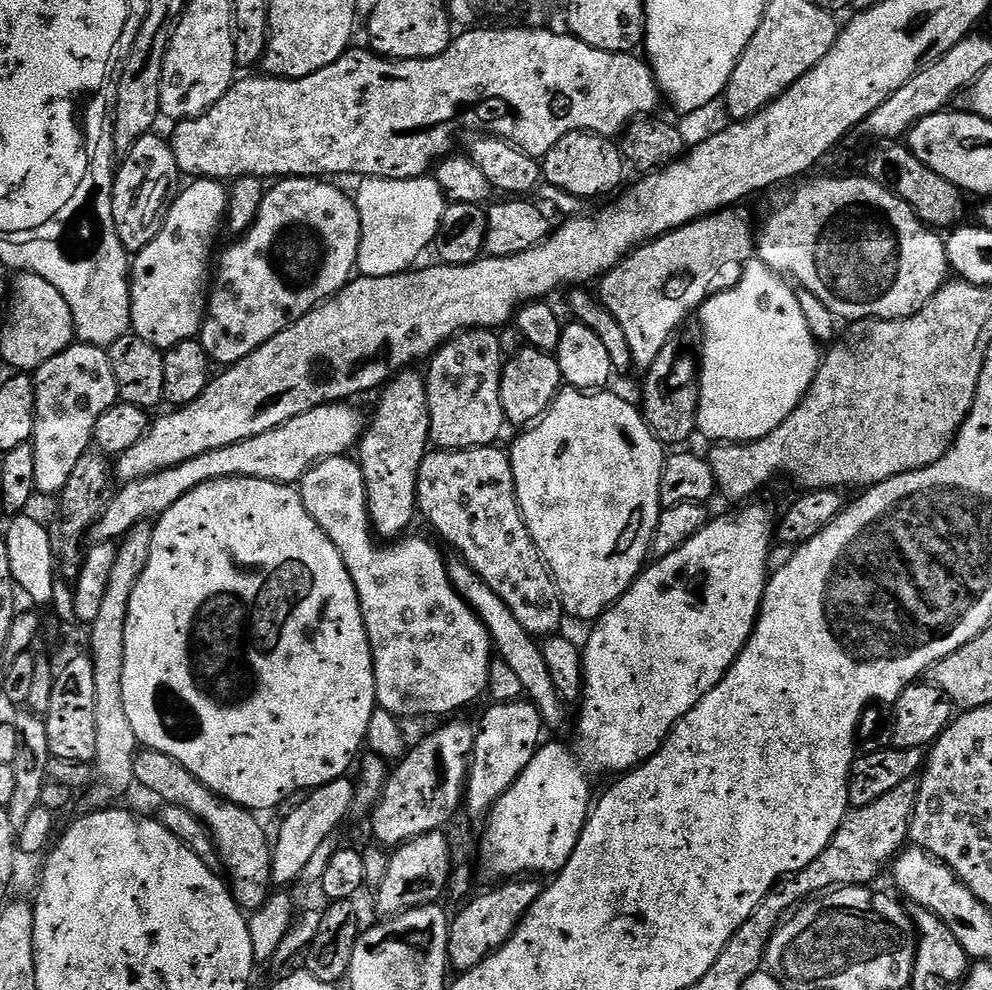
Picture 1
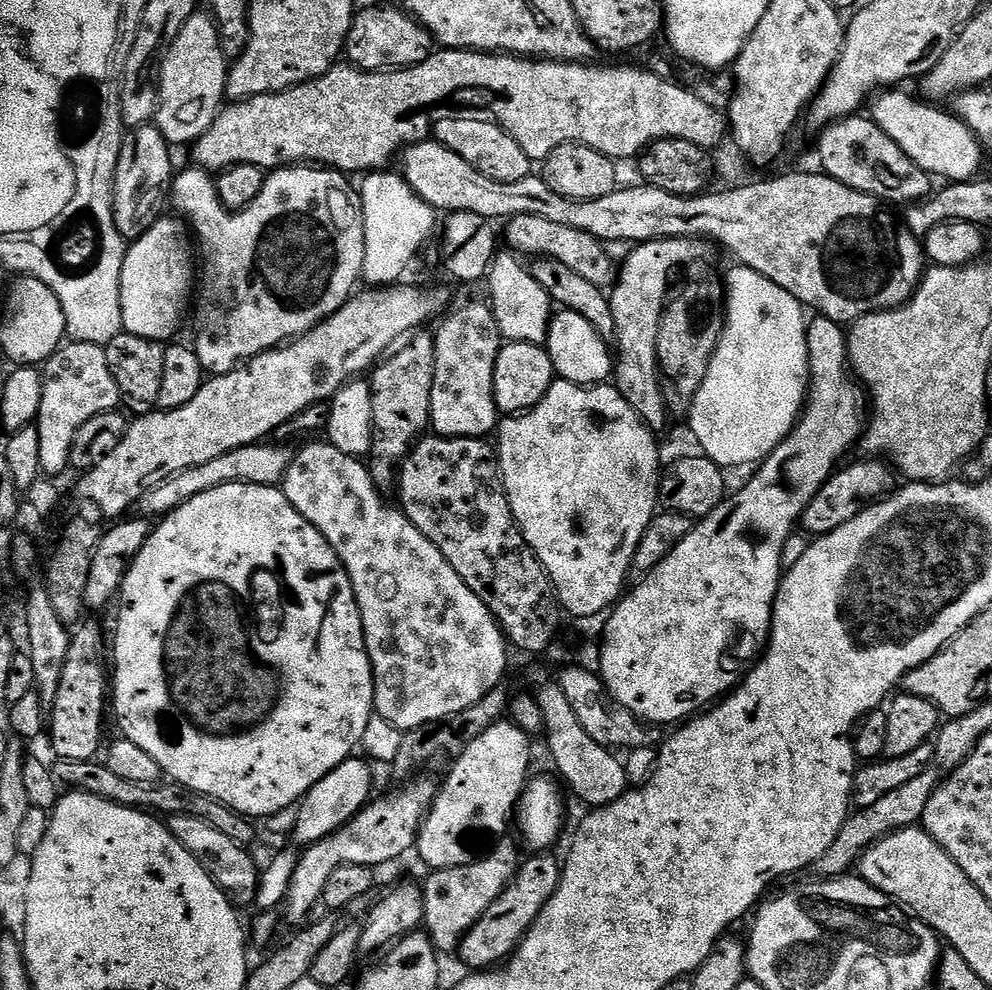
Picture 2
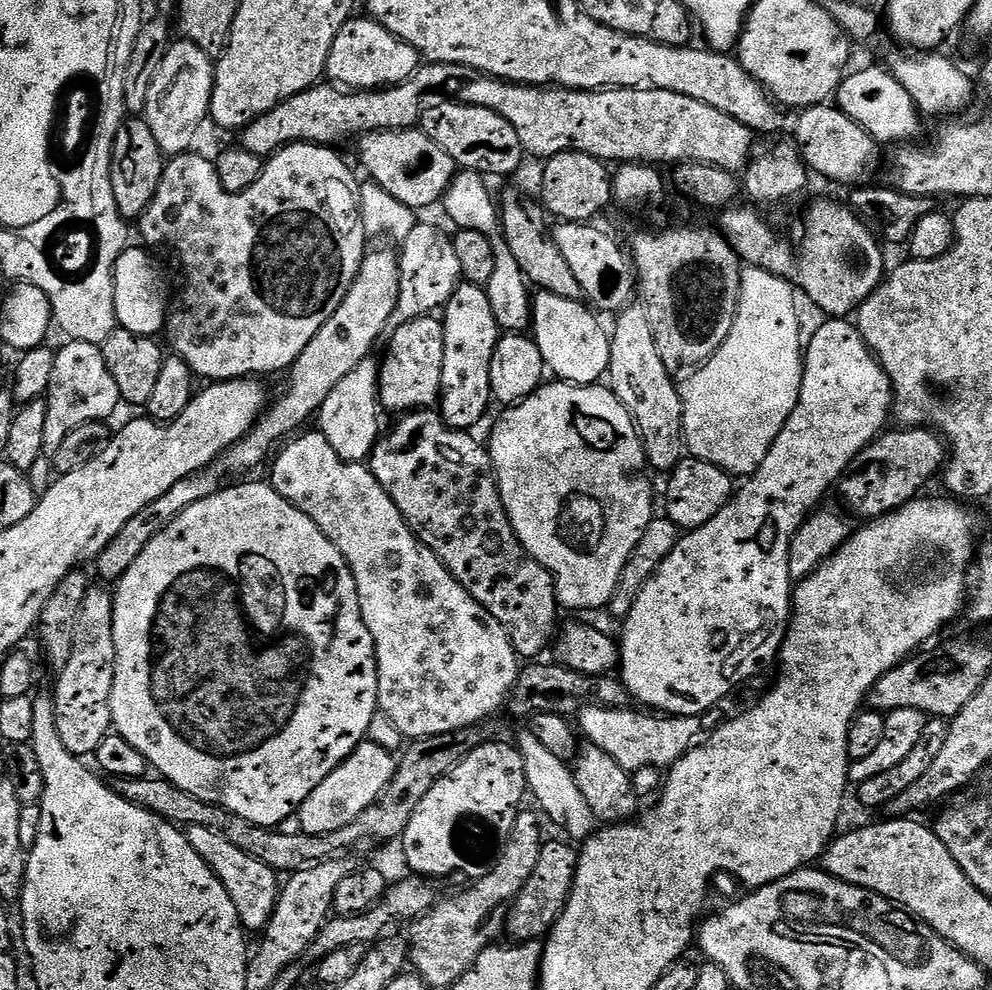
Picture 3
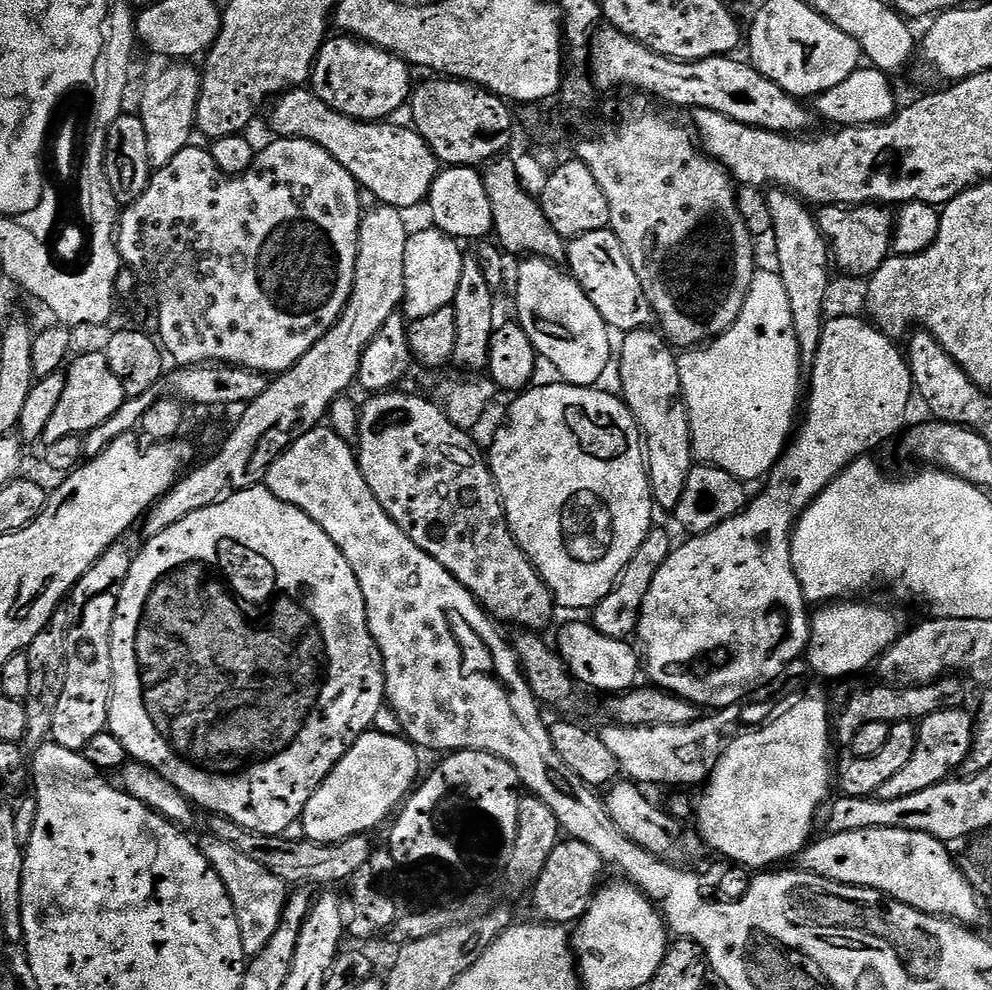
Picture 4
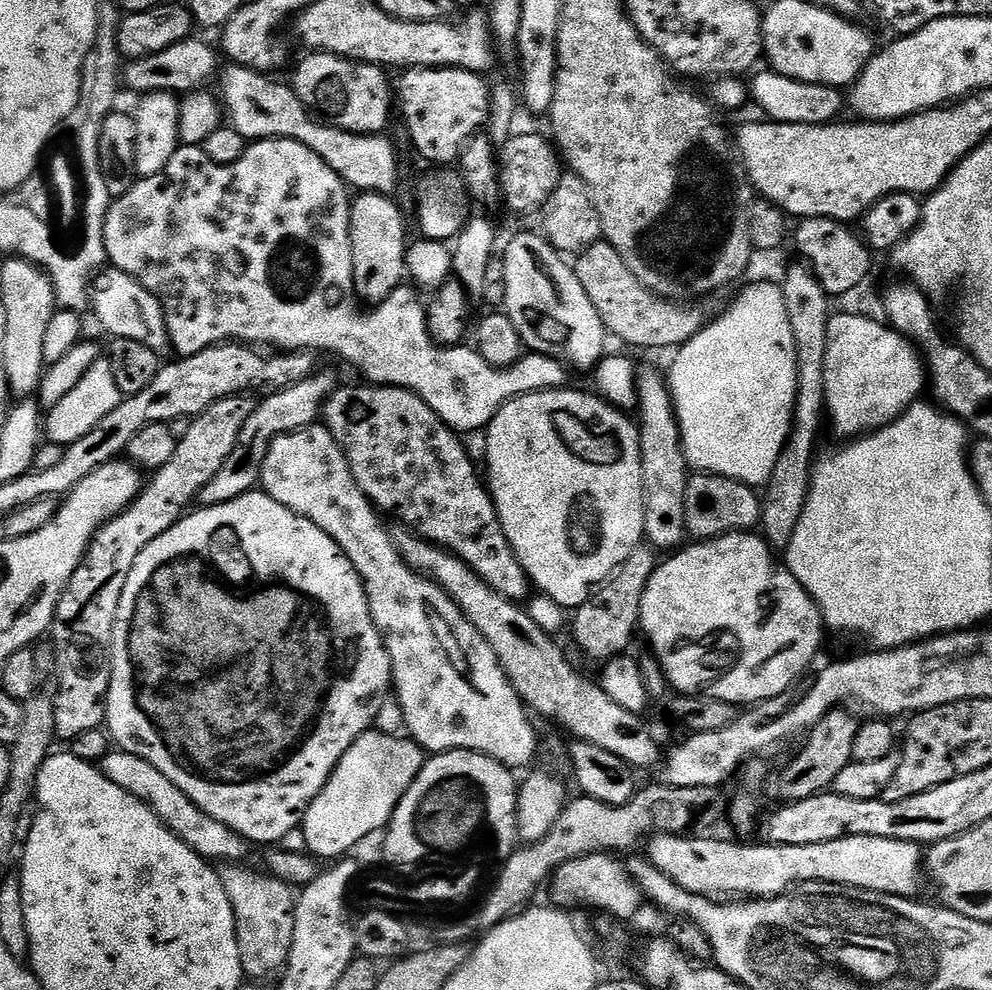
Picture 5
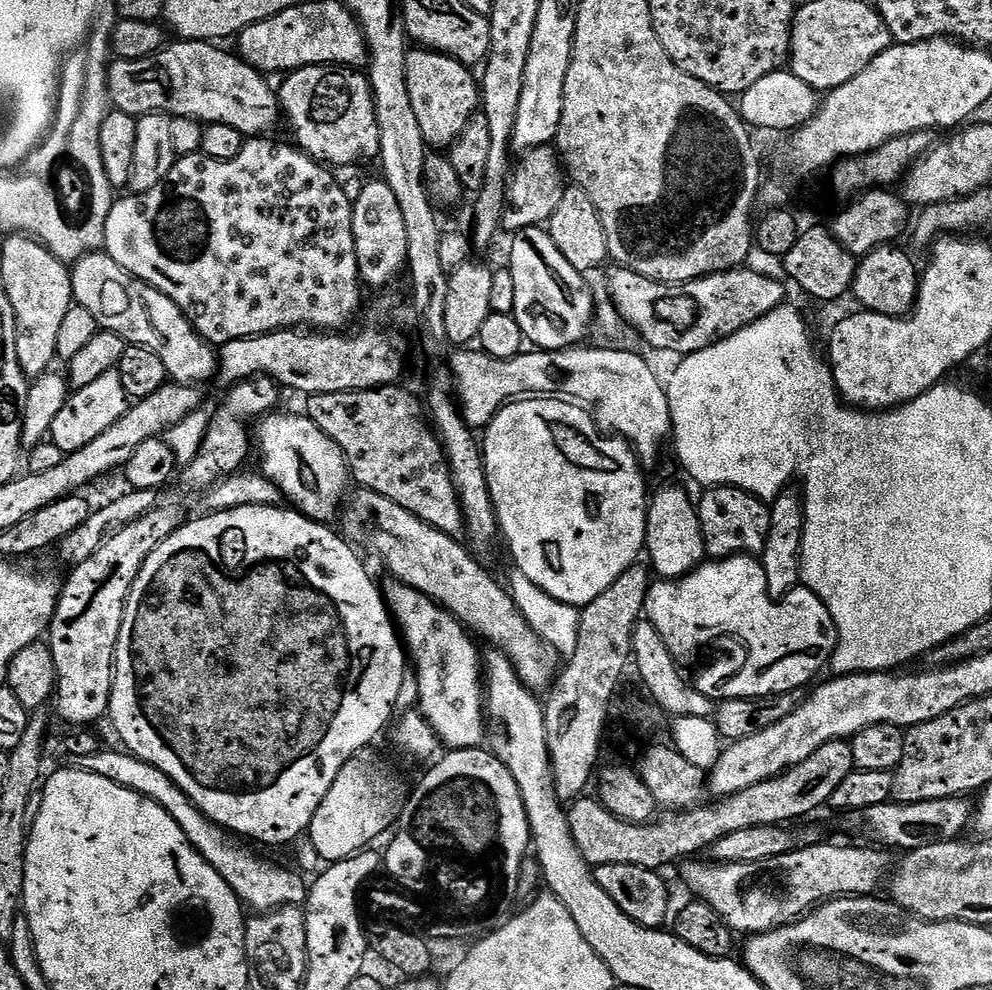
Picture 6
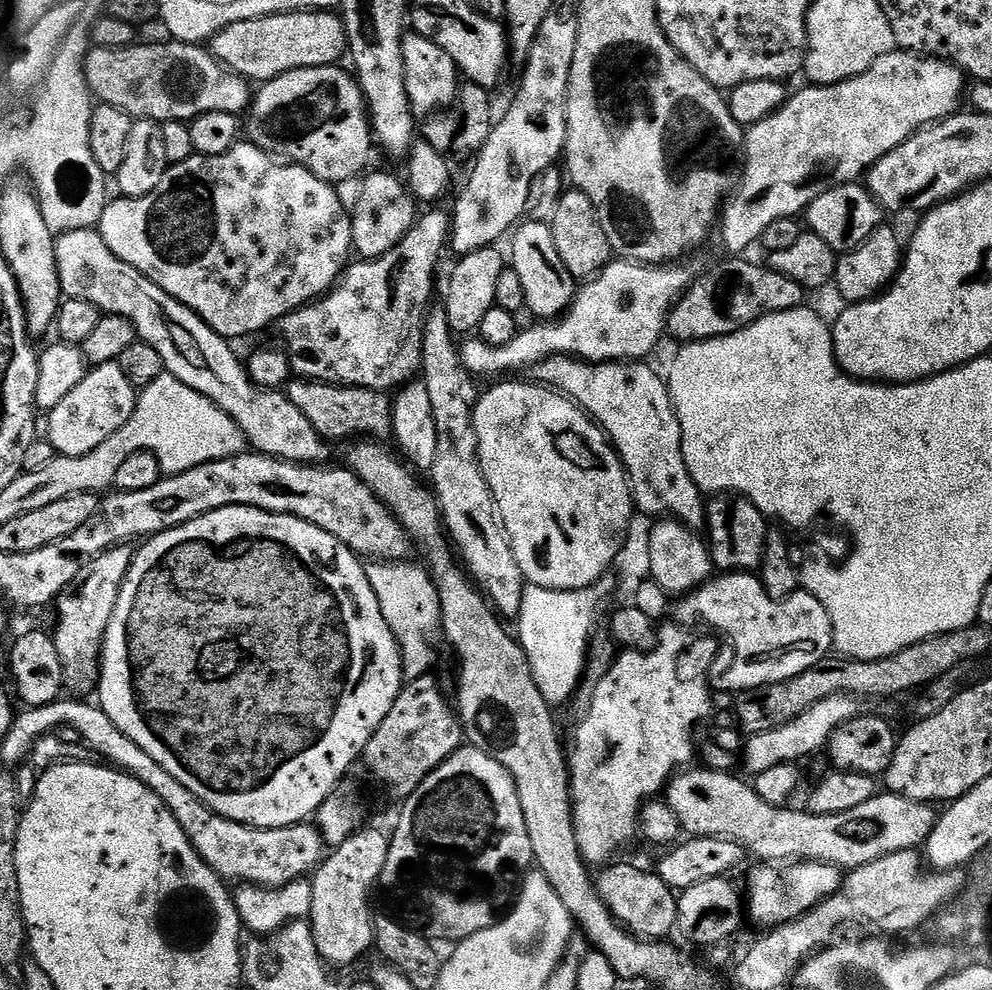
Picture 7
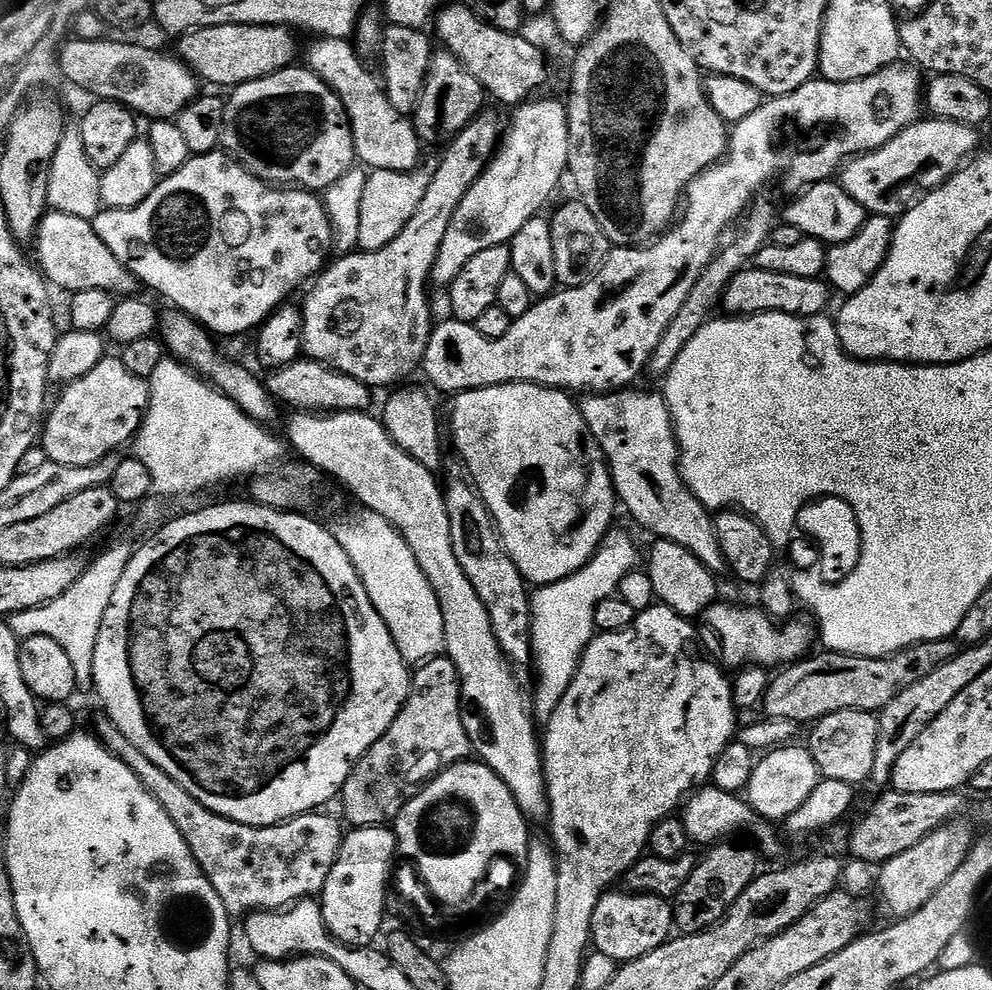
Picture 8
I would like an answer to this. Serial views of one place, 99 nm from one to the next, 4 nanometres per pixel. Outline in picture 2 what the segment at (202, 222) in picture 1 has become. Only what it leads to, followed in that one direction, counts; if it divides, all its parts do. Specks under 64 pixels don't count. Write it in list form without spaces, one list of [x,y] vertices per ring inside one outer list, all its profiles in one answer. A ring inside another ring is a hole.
[[[162,216],[156,220],[146,234],[127,247],[119,282],[123,329],[131,336],[157,342],[169,341],[175,334],[196,278],[189,227],[179,217],[169,217]]]

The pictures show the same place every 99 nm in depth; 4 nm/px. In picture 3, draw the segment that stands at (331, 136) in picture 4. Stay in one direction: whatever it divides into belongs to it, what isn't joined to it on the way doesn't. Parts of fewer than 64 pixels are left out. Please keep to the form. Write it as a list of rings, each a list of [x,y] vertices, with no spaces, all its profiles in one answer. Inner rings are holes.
[[[401,128],[399,132],[365,132],[359,137],[360,164],[369,172],[370,180],[386,190],[393,198],[413,210],[428,208],[431,204],[439,205],[444,199],[445,192],[458,173],[458,165],[438,142],[431,140],[422,130],[416,128]]]

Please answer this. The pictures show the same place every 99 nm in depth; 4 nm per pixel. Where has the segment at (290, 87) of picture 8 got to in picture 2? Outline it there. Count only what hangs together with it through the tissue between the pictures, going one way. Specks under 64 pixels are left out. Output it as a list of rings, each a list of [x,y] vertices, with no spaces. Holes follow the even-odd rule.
[[[403,7],[400,8],[368,8],[359,13],[352,21],[352,29],[348,31],[346,56],[355,67],[363,72],[382,72],[394,68],[412,68],[416,64],[426,62],[434,51],[434,41],[430,33],[421,28]]]

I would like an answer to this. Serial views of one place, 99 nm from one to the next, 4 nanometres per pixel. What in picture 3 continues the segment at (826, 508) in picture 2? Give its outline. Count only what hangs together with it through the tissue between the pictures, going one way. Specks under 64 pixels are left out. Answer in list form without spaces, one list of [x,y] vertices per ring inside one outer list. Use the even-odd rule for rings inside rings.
[[[907,426],[897,427],[897,432],[893,430],[885,431],[877,436],[875,442],[866,446],[858,454],[854,467],[839,481],[838,492],[844,499],[844,504],[856,516],[861,516],[861,521],[871,522],[878,520],[889,512],[896,512],[921,495],[920,492],[932,479],[937,479],[938,473],[945,467],[946,461],[950,455],[949,445],[939,432],[931,428],[909,428]]]

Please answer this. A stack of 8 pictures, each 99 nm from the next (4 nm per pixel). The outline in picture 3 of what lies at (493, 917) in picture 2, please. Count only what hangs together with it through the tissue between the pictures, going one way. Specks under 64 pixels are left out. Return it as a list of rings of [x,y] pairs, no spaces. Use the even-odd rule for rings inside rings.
[[[545,839],[538,866],[534,866],[534,874],[530,874],[530,882],[522,886],[512,909],[508,911],[506,936],[509,936],[509,941],[518,944],[543,941],[564,912],[576,878],[578,852],[571,843],[560,840]]]

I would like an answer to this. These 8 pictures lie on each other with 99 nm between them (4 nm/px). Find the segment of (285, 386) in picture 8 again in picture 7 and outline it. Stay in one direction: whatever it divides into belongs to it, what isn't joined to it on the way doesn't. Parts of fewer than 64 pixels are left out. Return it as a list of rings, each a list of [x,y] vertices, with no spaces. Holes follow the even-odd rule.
[[[293,379],[287,385],[286,395],[306,418],[310,418],[310,426],[325,441],[348,438],[386,438],[392,436],[392,400],[383,392],[375,392],[369,388],[350,388],[343,384],[323,384],[317,380]]]

